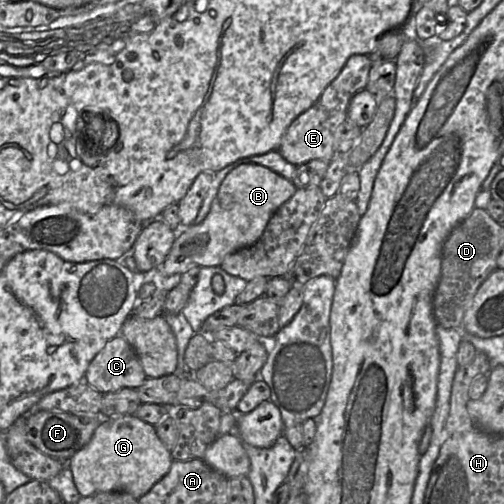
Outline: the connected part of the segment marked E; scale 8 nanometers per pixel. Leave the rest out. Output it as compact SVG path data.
M351 55L338 76L313 104L287 126L277 149L287 162L299 166L315 159L330 161L334 157L334 134L347 119L347 109L351 98L358 91L365 89L371 65L372 62L368 55Z

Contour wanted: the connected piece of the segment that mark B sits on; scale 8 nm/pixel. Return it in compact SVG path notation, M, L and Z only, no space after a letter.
M242 164L222 181L206 218L199 224L181 228L160 268L164 286L194 266L220 266L223 259L257 242L273 213L296 191L292 181L259 164Z

